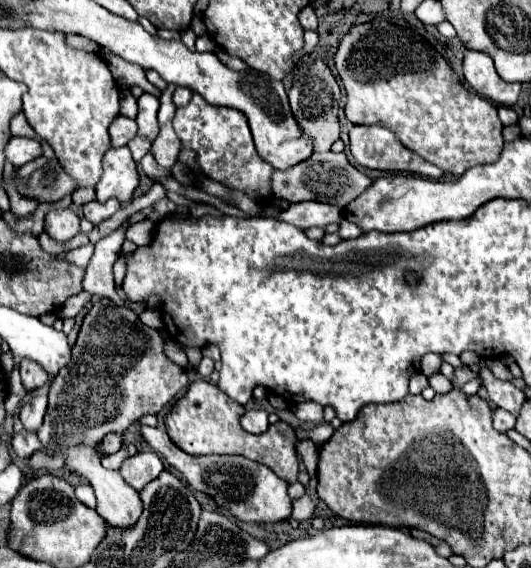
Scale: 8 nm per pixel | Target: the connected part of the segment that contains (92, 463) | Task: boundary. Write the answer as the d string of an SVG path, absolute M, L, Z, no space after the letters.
M72 447L64 453L64 457L66 457L66 467L70 471L76 471L80 477L84 477L84 481L88 481L94 487L96 499L98 499L96 511L104 517L104 521L110 527L128 529L128 527L136 525L136 521L142 515L142 501L140 501L138 493L130 485L126 485L126 481L120 477L118 471L106 471L100 465L100 457L96 455L96 447Z

